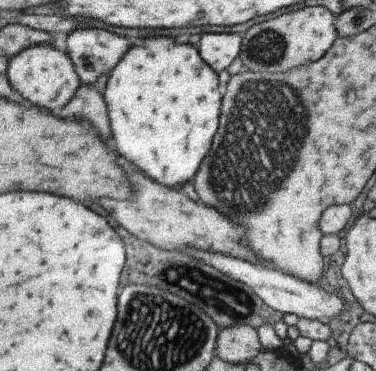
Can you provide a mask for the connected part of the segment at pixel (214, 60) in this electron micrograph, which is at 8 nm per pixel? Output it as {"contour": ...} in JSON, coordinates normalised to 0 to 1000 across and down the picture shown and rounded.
{"contour":[[[556,86],[535,97],[529,140],[535,156],[582,197],[614,178],[641,140],[641,100],[620,86]]]}

